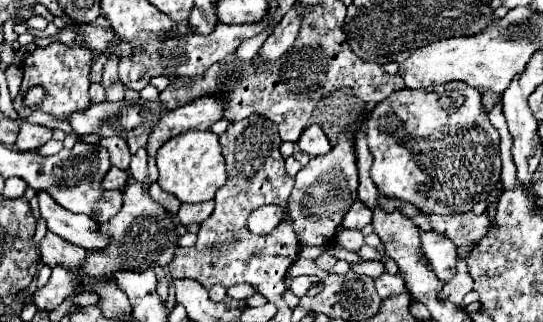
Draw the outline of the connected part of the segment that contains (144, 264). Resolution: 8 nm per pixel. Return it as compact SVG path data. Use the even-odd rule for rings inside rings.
M136 182L128 184L128 190L124 192L124 202L120 212L112 218L112 222L106 222L100 226L102 230L108 230L108 234L112 234L112 246L108 246L108 250L100 250L100 254L88 254L88 262L84 262L84 274L108 274L112 276L112 270L116 270L116 266L128 266L128 270L148 270L148 268L156 268L156 266L168 266L172 262L172 254L178 248L178 234L176 234L176 216L168 214L160 204L156 204L148 194L144 194L140 190L140 186L136 186Z

